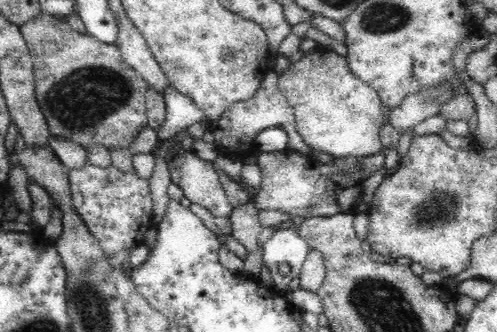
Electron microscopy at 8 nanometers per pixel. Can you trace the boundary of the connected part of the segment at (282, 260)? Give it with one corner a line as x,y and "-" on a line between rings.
280,227
266,241
262,247
264,263
272,273
274,289
278,293
286,293
290,289
290,281
300,277
308,249
310,245
292,227

